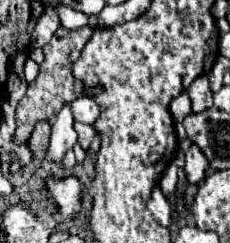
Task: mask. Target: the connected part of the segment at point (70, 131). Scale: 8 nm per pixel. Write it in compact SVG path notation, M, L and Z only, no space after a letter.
M64 105L62 111L56 115L52 123L52 135L50 135L50 147L46 159L50 163L62 161L66 151L70 151L76 143L76 131L74 131L74 119L70 115L70 105Z

